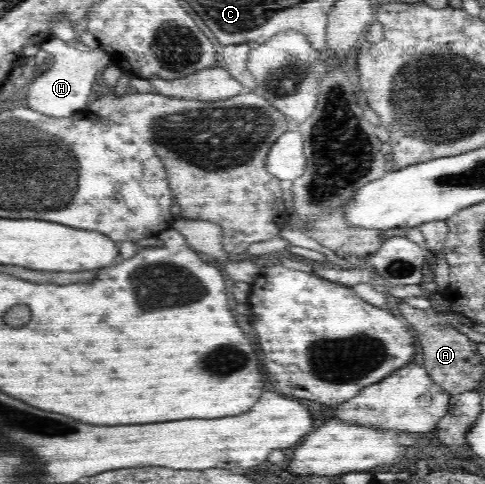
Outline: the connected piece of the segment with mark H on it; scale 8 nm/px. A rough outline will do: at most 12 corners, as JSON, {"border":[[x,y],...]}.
{"border":[[52,38],[52,66],[31,81],[26,104],[53,118],[86,109],[96,73],[112,65]]}

